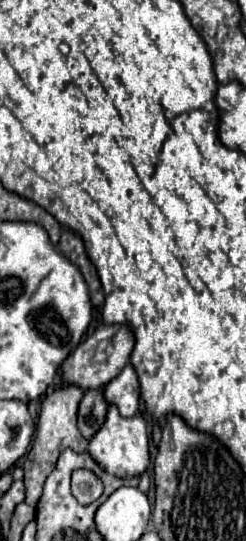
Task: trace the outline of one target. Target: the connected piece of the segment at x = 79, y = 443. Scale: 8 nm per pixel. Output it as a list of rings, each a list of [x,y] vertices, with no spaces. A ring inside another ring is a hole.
[[[66,385],[62,389],[56,389],[54,393],[50,393],[40,407],[40,415],[38,415],[38,425],[36,425],[36,439],[34,445],[30,449],[30,453],[26,455],[24,461],[24,485],[26,485],[26,503],[36,507],[40,495],[42,495],[42,487],[46,477],[52,473],[58,455],[64,449],[72,449],[76,453],[84,453],[88,441],[78,433],[76,427],[76,413],[78,413],[78,403],[82,399],[84,391],[74,387],[74,385]]]

